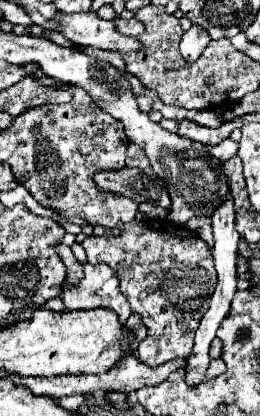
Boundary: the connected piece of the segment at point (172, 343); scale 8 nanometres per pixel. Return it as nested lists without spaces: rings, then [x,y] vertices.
[[[161,219],[131,221],[123,225],[121,235],[87,237],[81,245],[89,263],[107,263],[115,269],[131,309],[143,317],[149,331],[139,343],[139,361],[157,367],[169,359],[189,357],[193,335],[201,315],[205,315],[209,307],[209,295],[217,283],[209,245],[187,227],[177,227]]]

